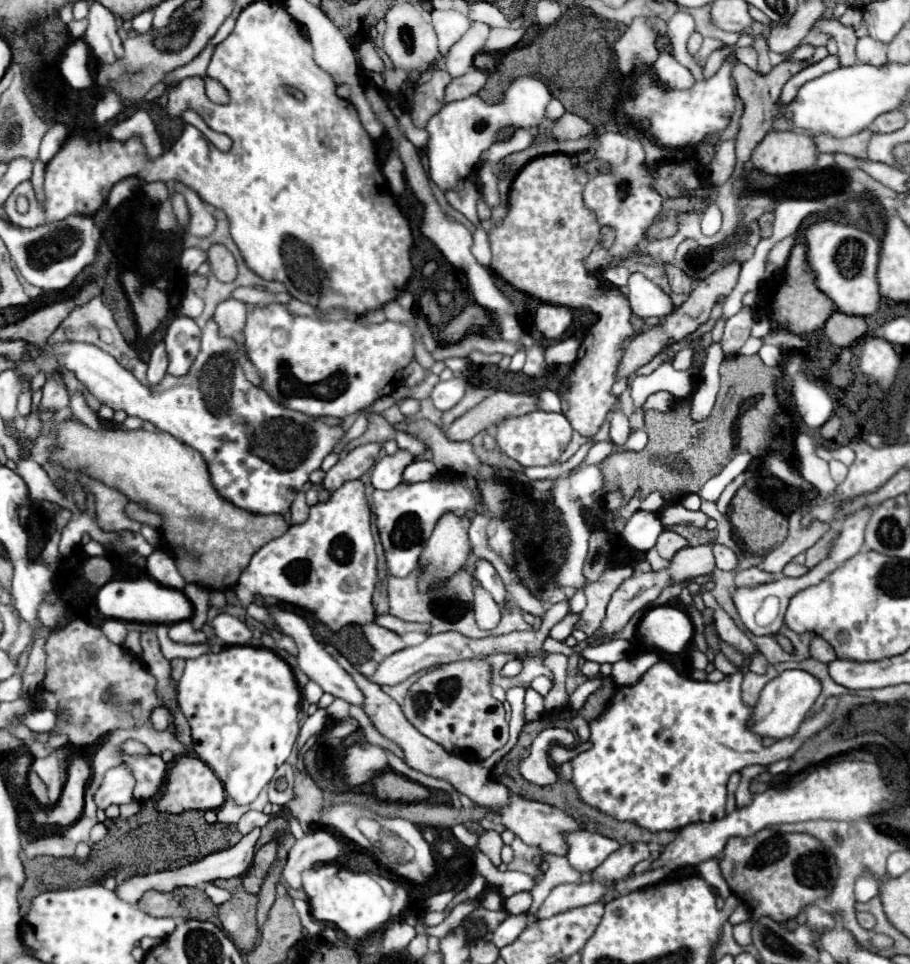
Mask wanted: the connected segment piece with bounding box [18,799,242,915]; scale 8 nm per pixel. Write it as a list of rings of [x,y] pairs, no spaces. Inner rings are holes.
[[[148,799],[142,803],[140,813],[136,813],[130,819],[116,819],[112,827],[108,827],[108,835],[104,841],[92,845],[90,859],[84,863],[78,863],[74,859],[58,859],[58,857],[34,857],[30,861],[24,861],[24,871],[26,871],[26,881],[18,893],[18,903],[20,903],[20,913],[24,915],[28,911],[28,903],[44,889],[50,887],[62,887],[72,883],[72,873],[74,879],[80,881],[100,881],[104,877],[104,859],[110,867],[110,871],[118,873],[120,869],[126,869],[126,879],[134,875],[148,875],[148,873],[158,873],[166,869],[180,869],[184,865],[190,865],[194,861],[204,859],[208,853],[216,853],[220,849],[228,849],[236,845],[242,839],[242,833],[236,829],[236,825],[222,825],[222,823],[208,823],[204,821],[202,811],[186,811],[180,815],[164,815],[156,811],[154,801]],[[192,825],[192,833],[190,833]],[[38,869],[52,869],[52,881],[50,875],[44,879],[44,871]]]

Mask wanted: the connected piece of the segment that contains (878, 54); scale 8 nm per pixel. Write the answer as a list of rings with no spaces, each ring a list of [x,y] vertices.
[[[862,37],[858,39],[858,63],[870,63],[874,67],[882,67],[888,63],[886,57],[886,45],[882,41],[876,41],[872,37]]]

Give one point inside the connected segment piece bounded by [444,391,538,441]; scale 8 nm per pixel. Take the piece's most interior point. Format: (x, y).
(502, 405)

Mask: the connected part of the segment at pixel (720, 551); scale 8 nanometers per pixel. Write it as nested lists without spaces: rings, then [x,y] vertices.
[[[716,545],[716,567],[718,569],[734,571],[734,569],[738,569],[738,563],[740,563],[740,557],[732,549],[728,549],[724,545]]]

